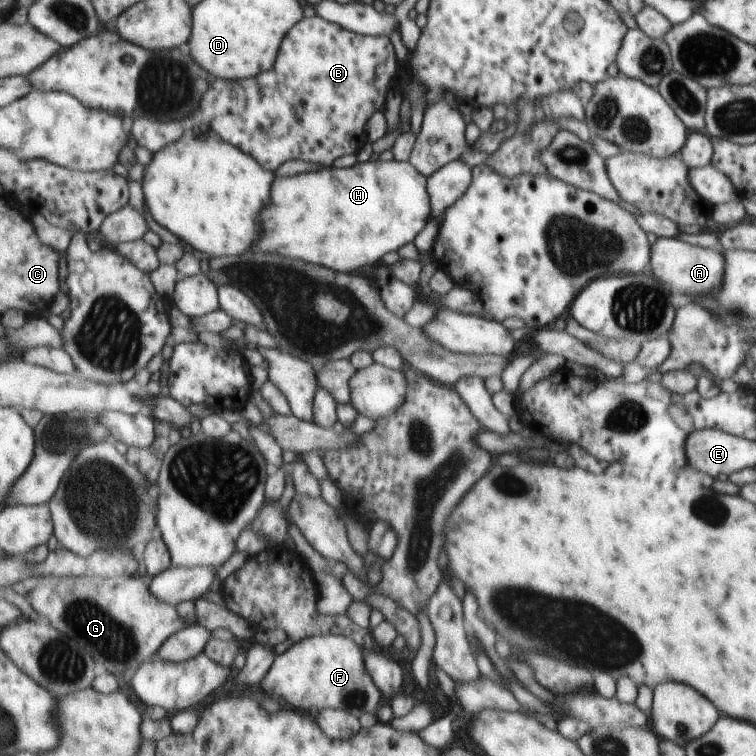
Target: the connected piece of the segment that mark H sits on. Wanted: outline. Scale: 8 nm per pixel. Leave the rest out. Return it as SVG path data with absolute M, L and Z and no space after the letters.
M393 159L390 161L381 160L369 160L359 164L355 163L355 166L351 168L321 168L317 172L303 172L303 174L297 174L297 176L279 176L273 180L277 184L277 188L273 188L273 208L269 208L269 212L265 212L265 224L269 224L269 236L265 236L265 240L261 240L261 244L257 244L257 248L261 252L273 252L273 254L281 254L281 256L287 256L287 258L297 258L297 260L305 260L305 262L311 262L311 264L319 264L319 266L325 266L333 272L355 272L363 266L373 266L378 264L381 256L387 254L387 252L397 251L397 248L401 248L403 244L407 244L413 241L413 236L429 222L431 218L431 206L429 206L429 196L427 196L427 190L425 190L425 177L421 176L419 172L415 172L415 168L405 162L395 162Z

